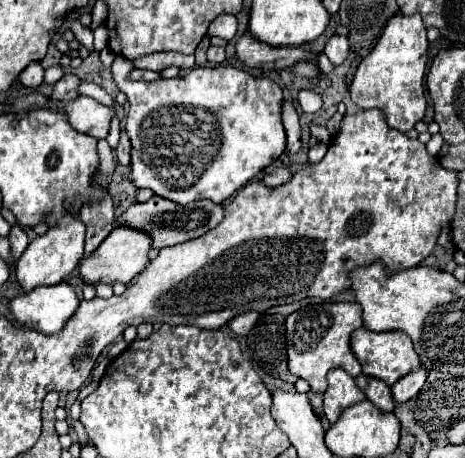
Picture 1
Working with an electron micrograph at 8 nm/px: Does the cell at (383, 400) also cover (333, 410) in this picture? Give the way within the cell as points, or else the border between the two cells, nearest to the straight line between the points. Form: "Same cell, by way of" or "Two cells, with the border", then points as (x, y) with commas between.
Two cells, with the border (355, 378), (357, 387), (361, 389), (361, 391), (365, 394), (366, 398)

